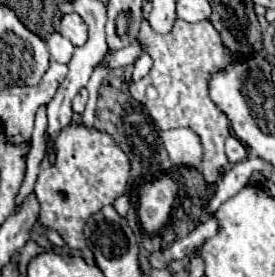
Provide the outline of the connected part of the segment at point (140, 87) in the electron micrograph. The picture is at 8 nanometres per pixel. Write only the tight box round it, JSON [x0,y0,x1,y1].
[128,20,230,184]

